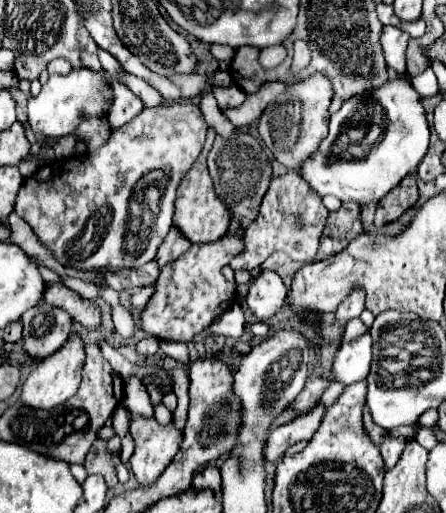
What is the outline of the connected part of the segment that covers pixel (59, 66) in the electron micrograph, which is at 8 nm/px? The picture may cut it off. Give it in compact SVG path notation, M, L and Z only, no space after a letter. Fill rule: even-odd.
M56 58L48 64L47 70L49 74L66 75L72 70L72 66L67 60Z

